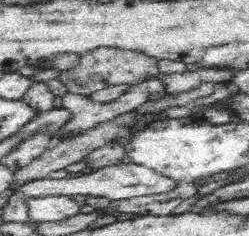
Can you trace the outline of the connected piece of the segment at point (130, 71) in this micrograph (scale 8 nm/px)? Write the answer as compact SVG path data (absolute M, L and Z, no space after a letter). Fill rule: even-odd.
M99 47L81 53L76 67L69 70L58 70L54 79L58 83L62 83L67 91L89 96L92 92L113 85L136 85L146 80L152 80L159 72L156 62L156 59L142 52Z

